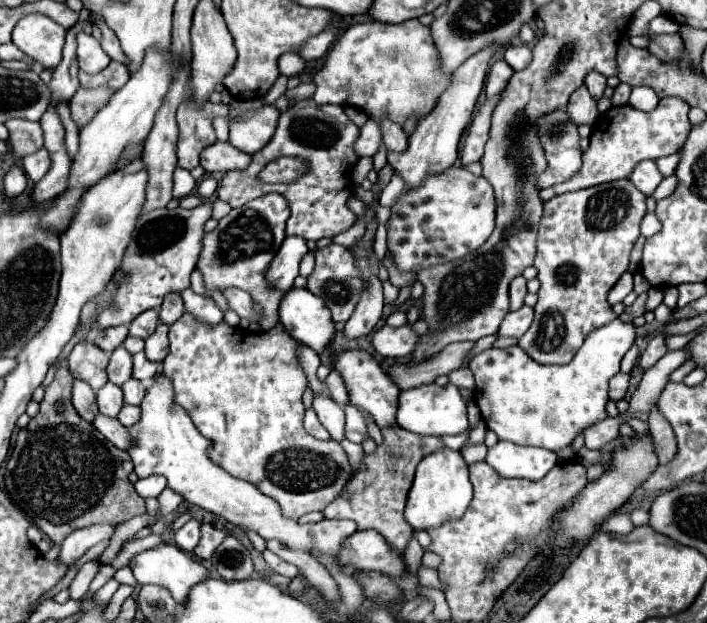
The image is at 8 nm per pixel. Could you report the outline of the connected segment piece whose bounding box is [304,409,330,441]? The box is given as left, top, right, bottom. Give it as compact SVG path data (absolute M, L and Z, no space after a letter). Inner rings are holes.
M306 409L306 415L304 415L304 429L312 435L312 437L316 437L316 439L330 439L330 433L320 425L320 421L318 421L318 417L316 417L316 413L314 413L314 409Z

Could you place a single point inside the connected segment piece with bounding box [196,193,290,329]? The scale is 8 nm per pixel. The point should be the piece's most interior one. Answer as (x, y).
(236, 254)

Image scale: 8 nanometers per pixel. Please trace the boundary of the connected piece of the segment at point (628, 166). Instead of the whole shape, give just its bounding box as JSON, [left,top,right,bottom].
[540,97,690,201]

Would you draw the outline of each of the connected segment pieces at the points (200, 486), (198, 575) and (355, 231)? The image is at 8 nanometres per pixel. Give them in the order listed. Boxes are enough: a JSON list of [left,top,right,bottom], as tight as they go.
[[128,373,356,557],[128,543,208,603],[332,223,364,247]]

